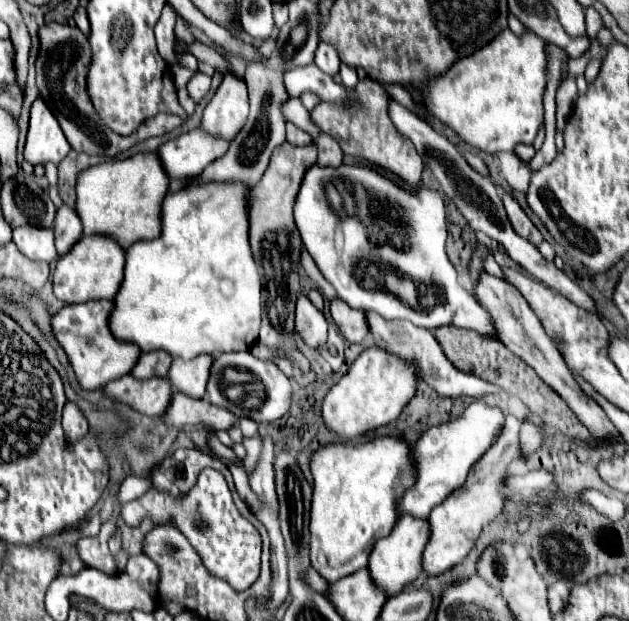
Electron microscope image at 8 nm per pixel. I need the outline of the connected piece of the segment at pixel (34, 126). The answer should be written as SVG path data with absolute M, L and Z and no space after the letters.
M37 98L31 106L31 122L29 122L29 134L25 144L25 160L31 164L59 164L67 154L71 146L49 110L49 106L43 102L43 98Z

